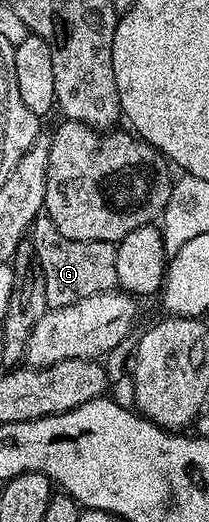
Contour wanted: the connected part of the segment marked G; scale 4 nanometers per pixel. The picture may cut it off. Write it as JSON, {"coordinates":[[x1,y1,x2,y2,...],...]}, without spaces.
{"coordinates":[[40,214,28,233,34,245,34,258,44,282,46,303,50,308,72,306,80,298,92,298,92,294,112,292,119,287,116,274,116,247,109,240,77,240,64,238,50,217]]}

